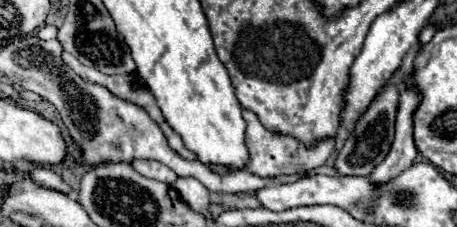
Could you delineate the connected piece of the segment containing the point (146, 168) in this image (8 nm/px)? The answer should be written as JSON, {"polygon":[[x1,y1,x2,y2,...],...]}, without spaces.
{"polygon":[[136,159,136,161,132,161,130,165,132,165,138,173,142,173,144,177,158,179,158,181,162,181,162,183,174,183,174,181,178,179,178,175,176,175,172,169,168,169,166,165,162,165,162,163,158,163,158,161,140,161,140,159]]}

